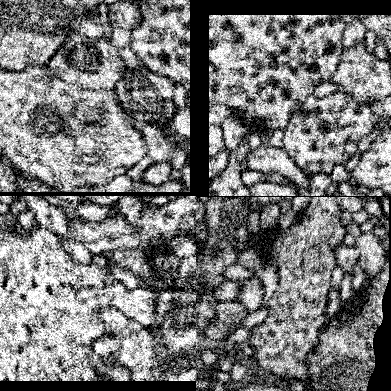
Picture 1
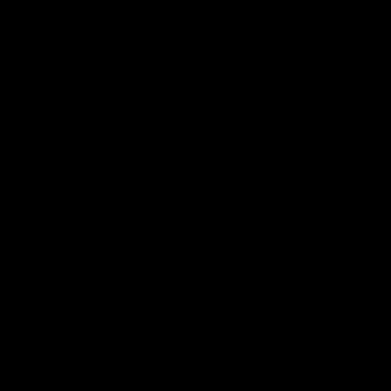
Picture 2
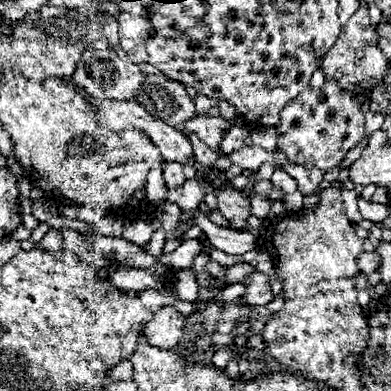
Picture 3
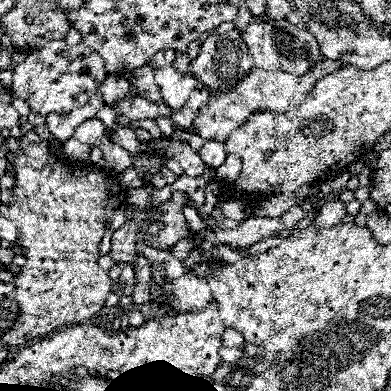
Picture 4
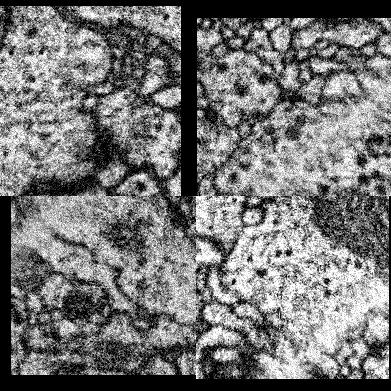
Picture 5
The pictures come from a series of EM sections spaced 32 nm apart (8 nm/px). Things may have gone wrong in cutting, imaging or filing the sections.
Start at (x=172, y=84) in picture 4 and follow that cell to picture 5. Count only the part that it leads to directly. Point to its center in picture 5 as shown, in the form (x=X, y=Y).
(x=337, y=84)

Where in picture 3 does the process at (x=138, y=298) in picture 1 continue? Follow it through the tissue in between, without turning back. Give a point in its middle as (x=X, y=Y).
(x=167, y=325)

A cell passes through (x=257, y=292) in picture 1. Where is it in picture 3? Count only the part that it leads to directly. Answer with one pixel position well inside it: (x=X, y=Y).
(x=258, y=293)

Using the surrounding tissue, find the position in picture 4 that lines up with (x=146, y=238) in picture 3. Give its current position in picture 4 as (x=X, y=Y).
(x=230, y=214)

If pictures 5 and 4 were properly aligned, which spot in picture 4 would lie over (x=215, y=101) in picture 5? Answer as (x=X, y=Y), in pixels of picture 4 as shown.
(x=34, y=62)

